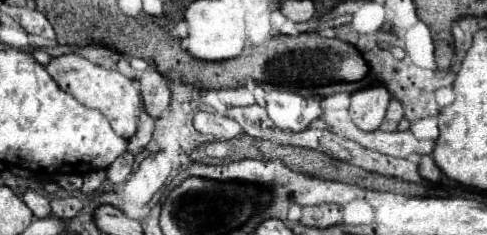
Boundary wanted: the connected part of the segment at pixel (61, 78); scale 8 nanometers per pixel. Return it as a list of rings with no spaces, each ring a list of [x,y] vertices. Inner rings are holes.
[[[67,53],[53,57],[45,69],[53,77],[53,81],[67,93],[71,93],[79,103],[91,109],[99,109],[109,121],[111,127],[117,135],[121,137],[131,137],[135,133],[135,119],[141,111],[141,97],[139,97],[139,83],[135,79],[125,77],[123,73],[115,69],[107,69],[103,65],[91,63],[89,59],[77,55],[77,53]]]

